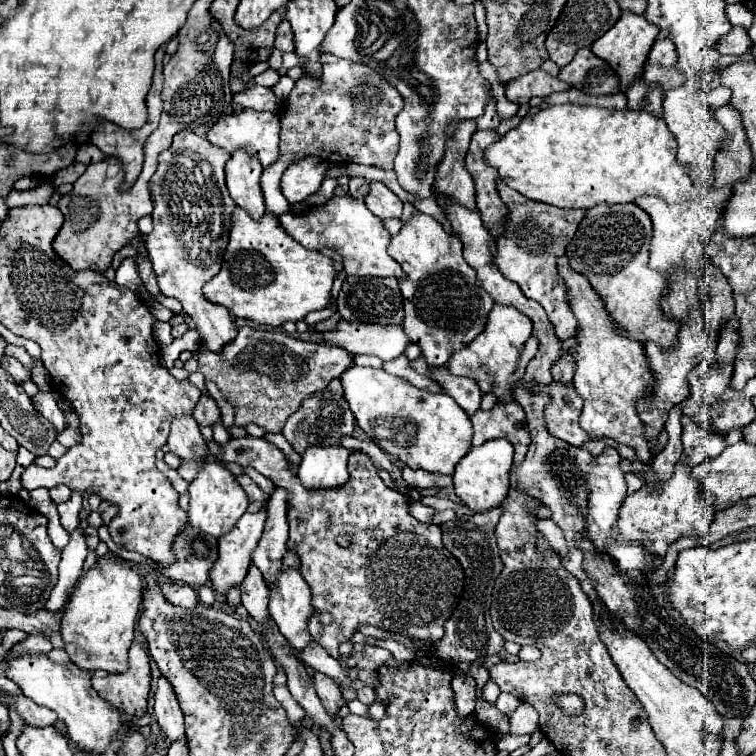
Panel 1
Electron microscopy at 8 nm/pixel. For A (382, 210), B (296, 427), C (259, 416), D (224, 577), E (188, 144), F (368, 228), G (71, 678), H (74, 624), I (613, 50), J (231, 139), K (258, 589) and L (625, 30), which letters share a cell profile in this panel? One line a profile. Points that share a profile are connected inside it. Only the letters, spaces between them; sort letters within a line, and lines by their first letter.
A
B
C
D
E
F
G
H
I L
J
K

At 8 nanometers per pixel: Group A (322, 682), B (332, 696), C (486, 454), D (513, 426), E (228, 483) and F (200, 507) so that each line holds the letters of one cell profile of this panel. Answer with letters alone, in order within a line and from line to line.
A B
C
D
E F

